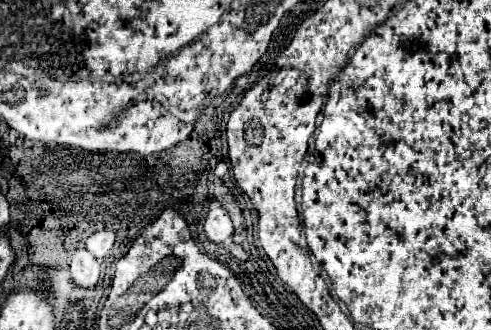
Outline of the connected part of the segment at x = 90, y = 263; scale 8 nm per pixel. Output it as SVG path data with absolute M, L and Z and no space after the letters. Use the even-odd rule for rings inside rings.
M80 248L72 262L70 262L70 274L72 274L72 280L78 288L94 288L100 280L101 262L96 260L88 250Z

